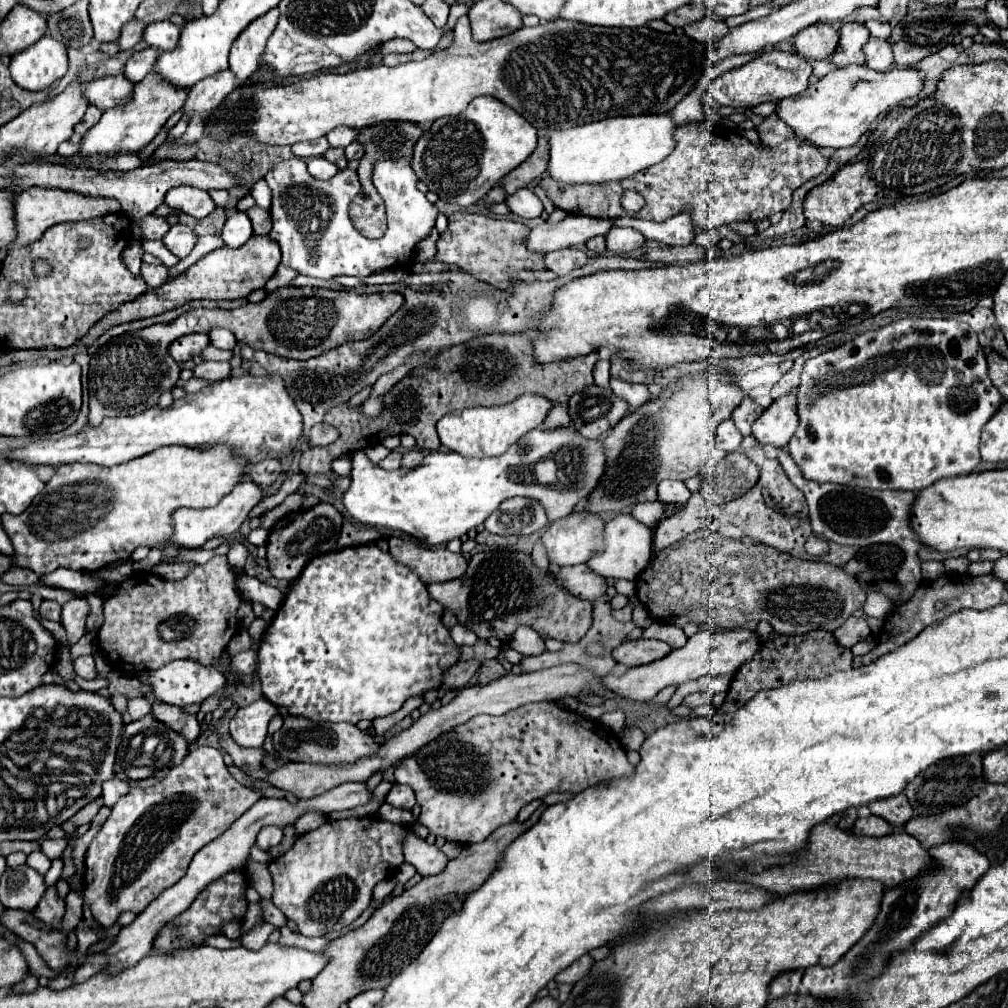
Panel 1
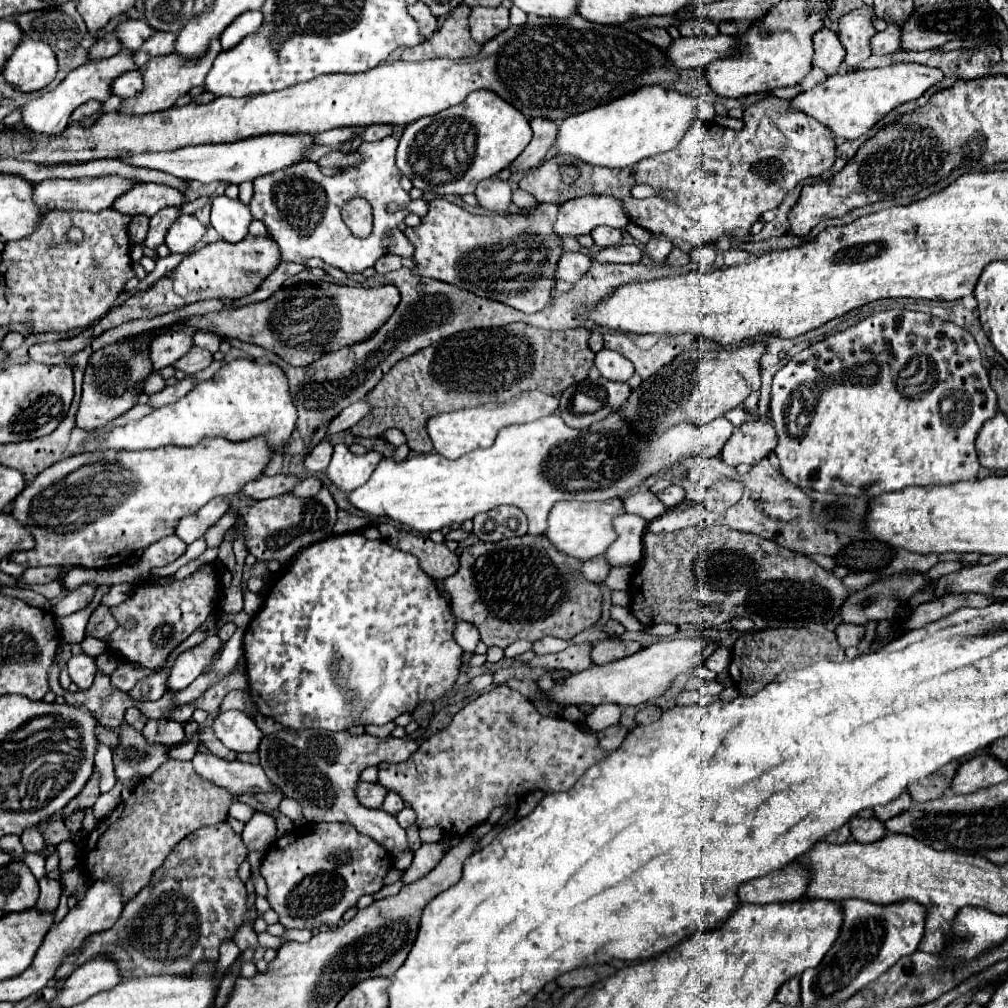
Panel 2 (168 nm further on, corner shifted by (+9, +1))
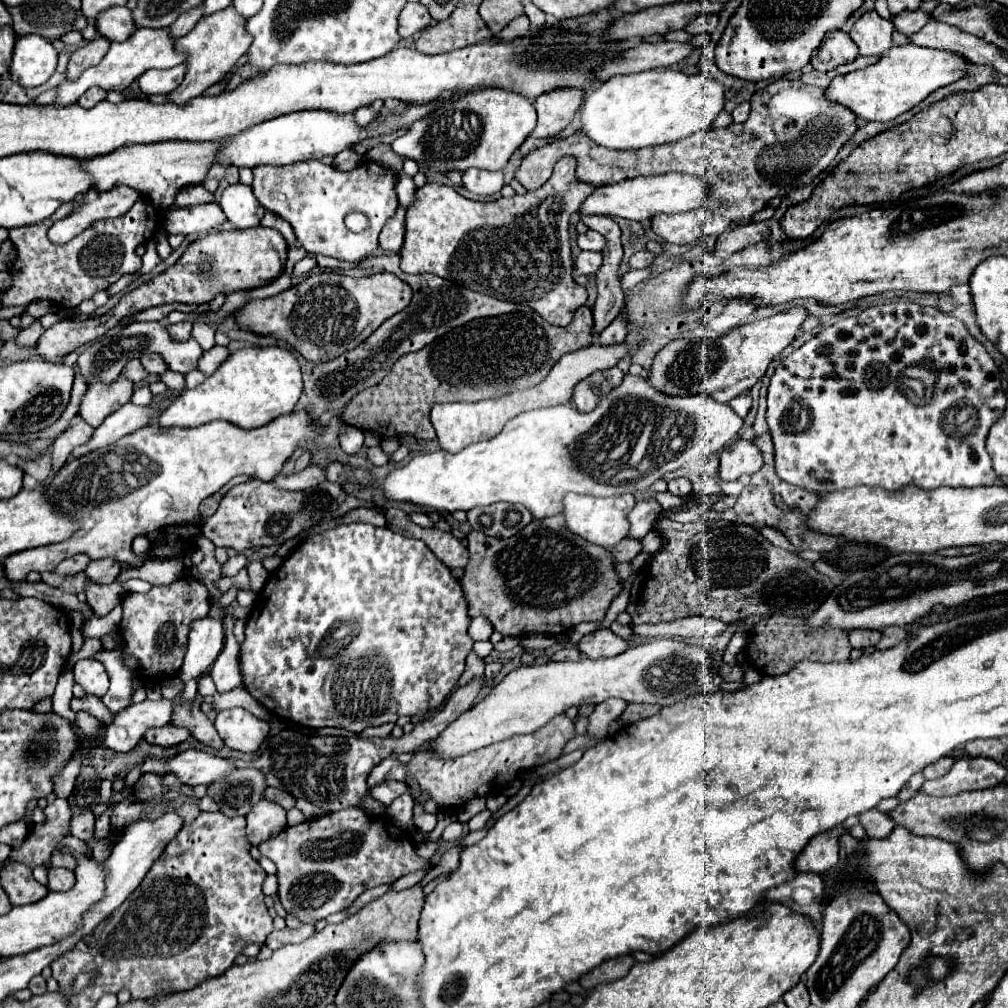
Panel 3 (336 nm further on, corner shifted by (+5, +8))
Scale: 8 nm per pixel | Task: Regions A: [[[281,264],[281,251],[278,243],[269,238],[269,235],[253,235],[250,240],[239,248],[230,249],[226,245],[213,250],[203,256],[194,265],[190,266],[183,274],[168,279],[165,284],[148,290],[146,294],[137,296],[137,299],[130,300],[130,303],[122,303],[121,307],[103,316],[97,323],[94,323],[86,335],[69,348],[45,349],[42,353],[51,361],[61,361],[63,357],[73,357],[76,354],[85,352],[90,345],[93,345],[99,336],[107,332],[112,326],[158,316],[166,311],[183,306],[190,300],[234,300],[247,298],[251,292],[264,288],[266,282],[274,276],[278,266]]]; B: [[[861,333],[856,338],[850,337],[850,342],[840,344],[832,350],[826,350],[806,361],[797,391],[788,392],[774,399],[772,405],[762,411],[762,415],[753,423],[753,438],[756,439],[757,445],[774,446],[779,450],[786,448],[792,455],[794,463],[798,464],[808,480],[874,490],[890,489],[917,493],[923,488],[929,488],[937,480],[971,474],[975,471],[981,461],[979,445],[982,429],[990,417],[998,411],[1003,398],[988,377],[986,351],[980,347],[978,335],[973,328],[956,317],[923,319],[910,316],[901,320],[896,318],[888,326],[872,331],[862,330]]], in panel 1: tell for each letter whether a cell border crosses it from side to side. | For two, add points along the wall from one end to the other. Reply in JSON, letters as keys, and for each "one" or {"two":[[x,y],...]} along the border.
{"A":"one","B":{"two":[[795,391],[798,423],[786,447]]}}

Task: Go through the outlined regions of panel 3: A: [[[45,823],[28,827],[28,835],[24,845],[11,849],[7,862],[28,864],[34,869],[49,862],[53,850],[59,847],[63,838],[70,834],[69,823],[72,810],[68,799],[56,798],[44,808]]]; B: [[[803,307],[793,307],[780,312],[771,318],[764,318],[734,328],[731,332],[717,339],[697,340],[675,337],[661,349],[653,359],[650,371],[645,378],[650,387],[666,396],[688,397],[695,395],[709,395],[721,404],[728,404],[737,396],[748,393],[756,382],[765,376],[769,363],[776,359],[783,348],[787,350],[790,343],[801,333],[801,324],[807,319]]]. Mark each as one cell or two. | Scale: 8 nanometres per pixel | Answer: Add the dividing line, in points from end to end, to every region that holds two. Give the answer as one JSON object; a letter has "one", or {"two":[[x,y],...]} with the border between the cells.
{"A":"one","B":"one"}

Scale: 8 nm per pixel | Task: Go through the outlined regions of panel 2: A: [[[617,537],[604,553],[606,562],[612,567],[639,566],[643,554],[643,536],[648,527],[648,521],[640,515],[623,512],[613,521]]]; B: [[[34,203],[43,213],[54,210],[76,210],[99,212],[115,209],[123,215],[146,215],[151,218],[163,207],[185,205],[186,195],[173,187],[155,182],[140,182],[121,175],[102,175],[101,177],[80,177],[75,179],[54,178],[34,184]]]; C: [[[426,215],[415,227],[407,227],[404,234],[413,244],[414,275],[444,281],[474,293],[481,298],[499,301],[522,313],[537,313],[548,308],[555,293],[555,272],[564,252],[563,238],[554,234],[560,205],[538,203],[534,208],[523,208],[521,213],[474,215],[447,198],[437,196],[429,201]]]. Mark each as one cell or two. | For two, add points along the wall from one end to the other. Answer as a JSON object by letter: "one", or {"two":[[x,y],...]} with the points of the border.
{"A":"one","B":{"two":[[140,182],[137,182],[128,191],[121,194],[112,203],[112,207]]},"C":"one"}

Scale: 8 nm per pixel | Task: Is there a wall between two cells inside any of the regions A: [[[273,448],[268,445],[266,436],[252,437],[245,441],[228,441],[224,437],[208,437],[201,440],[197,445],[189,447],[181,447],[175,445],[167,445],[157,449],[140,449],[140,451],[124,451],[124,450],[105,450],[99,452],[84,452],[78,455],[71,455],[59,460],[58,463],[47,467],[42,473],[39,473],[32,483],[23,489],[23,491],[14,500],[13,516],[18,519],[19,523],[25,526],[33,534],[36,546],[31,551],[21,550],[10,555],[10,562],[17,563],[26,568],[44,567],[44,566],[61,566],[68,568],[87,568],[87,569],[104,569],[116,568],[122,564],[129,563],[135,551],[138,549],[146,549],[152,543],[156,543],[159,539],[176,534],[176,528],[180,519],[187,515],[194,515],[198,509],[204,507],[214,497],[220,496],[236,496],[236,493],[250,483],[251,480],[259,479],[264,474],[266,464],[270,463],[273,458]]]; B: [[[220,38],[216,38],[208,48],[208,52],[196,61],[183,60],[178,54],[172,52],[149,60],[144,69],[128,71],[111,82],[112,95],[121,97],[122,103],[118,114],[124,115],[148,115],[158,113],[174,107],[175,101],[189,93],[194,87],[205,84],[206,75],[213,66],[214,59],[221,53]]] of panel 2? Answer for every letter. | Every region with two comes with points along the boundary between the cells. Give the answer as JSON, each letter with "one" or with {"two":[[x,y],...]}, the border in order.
{"A":"one","B":{"two":[[141,70],[143,82],[141,91],[132,97],[122,99]]}}

